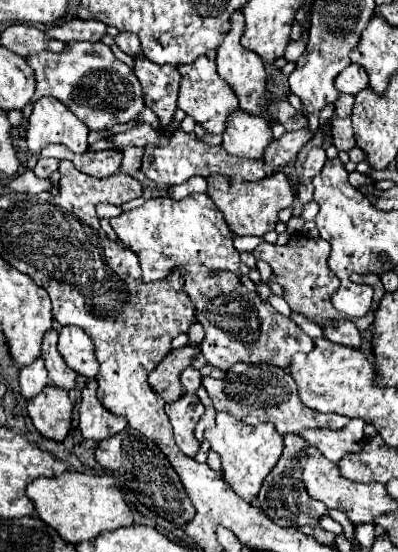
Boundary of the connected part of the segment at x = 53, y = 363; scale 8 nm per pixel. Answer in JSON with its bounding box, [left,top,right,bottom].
[43,329,77,391]

